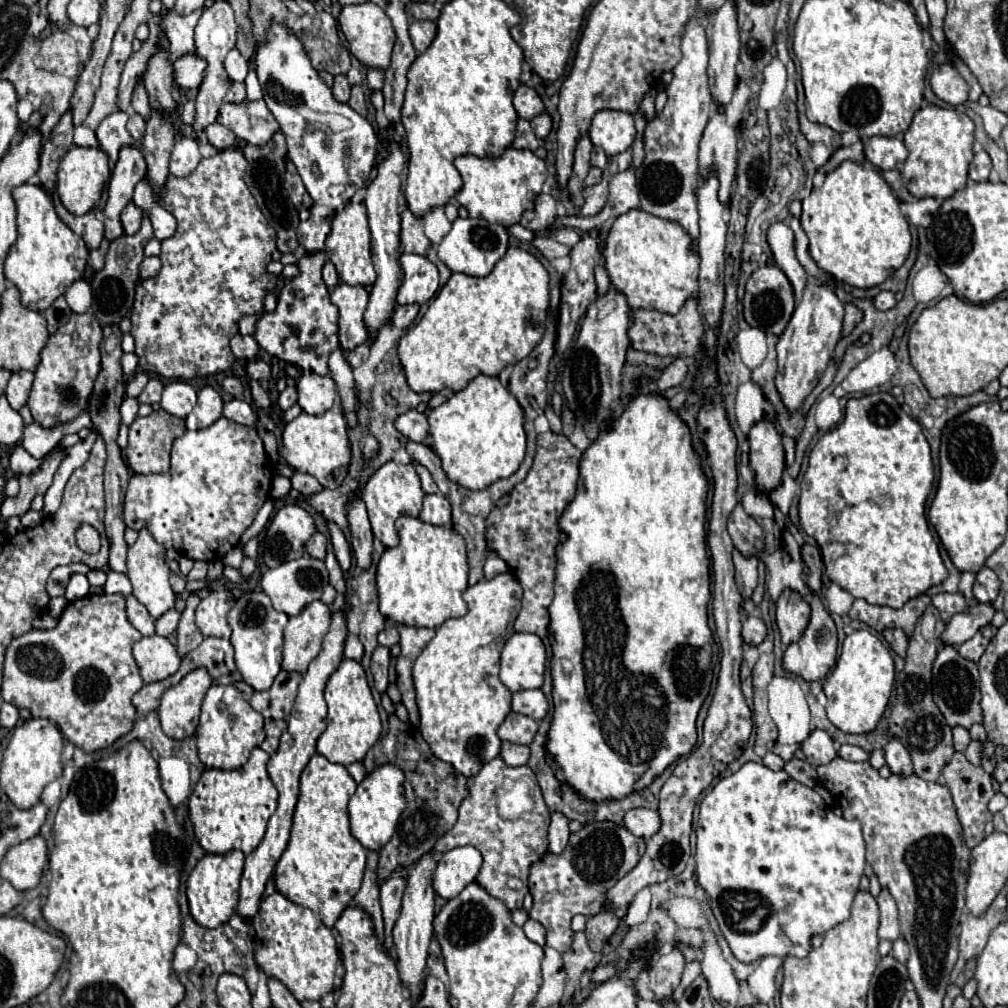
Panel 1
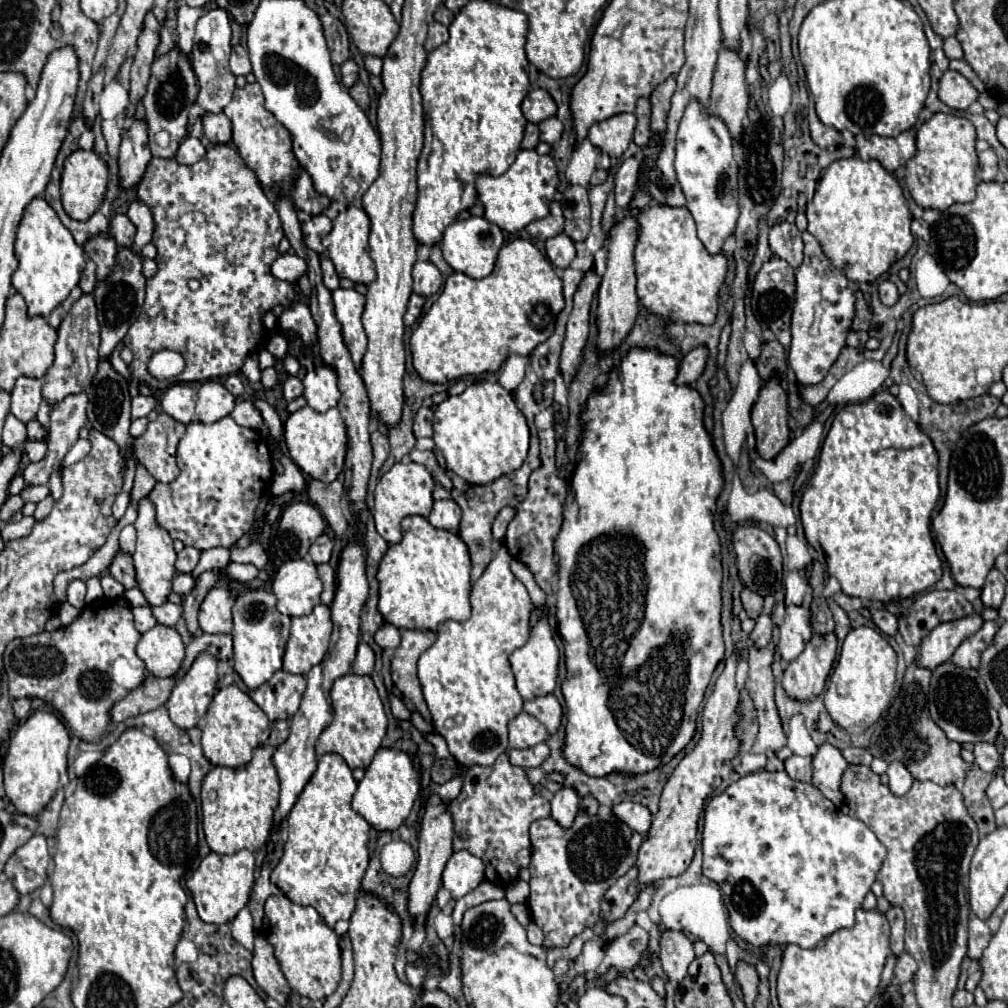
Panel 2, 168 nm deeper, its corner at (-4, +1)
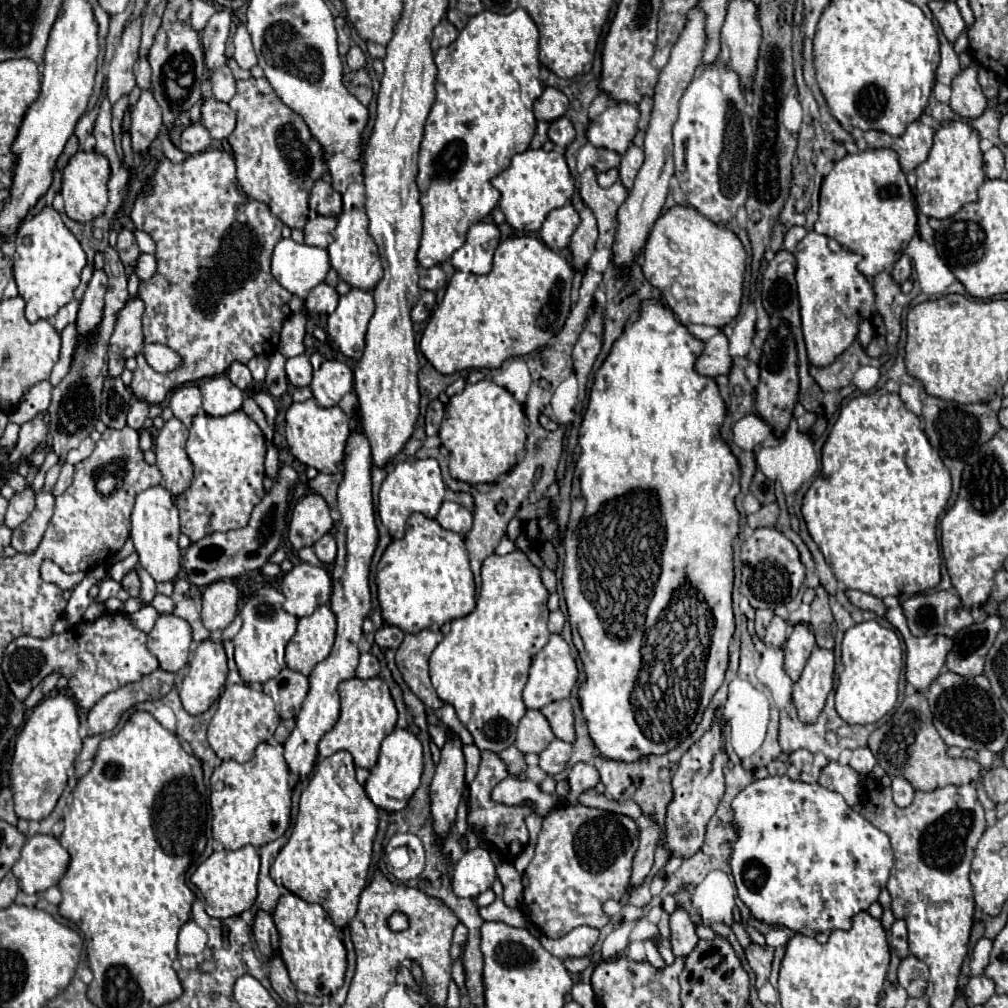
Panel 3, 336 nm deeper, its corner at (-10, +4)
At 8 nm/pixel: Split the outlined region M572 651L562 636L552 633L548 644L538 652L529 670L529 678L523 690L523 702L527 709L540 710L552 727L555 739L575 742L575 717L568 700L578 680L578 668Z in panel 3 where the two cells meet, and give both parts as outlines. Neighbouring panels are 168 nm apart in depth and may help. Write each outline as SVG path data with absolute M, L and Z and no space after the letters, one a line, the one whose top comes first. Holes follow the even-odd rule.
M552 633L548 644L538 652L529 670L529 678L523 690L523 702L527 709L541 710L551 702L568 699L578 680L578 668L572 651L562 636Z
M568 699L551 702L550 705L541 708L540 712L552 727L555 739L573 745L575 742L575 717L571 702Z

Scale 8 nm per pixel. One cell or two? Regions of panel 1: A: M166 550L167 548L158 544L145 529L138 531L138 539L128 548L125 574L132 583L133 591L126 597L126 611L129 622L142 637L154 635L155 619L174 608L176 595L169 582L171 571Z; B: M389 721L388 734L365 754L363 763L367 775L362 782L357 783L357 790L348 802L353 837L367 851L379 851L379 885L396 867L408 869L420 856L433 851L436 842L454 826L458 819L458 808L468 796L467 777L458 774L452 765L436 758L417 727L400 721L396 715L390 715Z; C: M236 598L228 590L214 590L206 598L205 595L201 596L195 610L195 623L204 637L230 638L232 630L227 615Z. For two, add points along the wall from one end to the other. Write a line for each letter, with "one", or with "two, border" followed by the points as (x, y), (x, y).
A: two, border (131, 595), (144, 607), (155, 618)
B: two, border (367, 774), (378, 765), (392, 763), (404, 775), (405, 805), (391, 838), (379, 851)
C: one

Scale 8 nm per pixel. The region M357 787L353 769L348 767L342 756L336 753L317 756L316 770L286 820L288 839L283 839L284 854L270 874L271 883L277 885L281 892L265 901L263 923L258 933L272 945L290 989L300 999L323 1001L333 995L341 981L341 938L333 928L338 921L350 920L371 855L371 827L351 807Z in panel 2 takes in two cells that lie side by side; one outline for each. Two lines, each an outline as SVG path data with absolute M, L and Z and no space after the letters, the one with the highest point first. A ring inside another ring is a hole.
M336 753L317 756L316 770L304 786L286 820L288 839L283 839L284 854L270 874L271 883L277 885L283 895L286 895L292 903L314 907L330 928L334 928L338 921L350 920L371 855L369 848L371 827L351 807L357 787L358 782L354 779L353 769L348 767L342 756Z
M281 892L268 897L264 904L264 918L258 931L274 949L274 956L278 960L284 977L290 989L300 999L325 1000L331 997L341 981L341 938L333 928L324 921L324 918L314 907L292 903L286 895Z

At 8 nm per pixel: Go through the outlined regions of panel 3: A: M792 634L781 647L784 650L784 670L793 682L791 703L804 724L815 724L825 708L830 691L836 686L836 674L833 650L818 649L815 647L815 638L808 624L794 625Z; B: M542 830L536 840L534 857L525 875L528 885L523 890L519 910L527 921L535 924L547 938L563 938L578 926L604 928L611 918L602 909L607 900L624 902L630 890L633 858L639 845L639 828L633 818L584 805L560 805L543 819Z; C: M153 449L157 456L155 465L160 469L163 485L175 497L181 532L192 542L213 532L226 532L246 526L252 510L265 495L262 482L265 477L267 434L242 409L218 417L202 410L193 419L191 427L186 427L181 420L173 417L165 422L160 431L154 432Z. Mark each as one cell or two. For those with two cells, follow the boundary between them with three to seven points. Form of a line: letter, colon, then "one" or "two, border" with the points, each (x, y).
A: two, border (815, 647), (810, 652), (795, 683)
B: one
C: two, border (189, 427), (185, 442), (185, 452), (193, 466), (193, 477), (185, 491), (175, 497)

